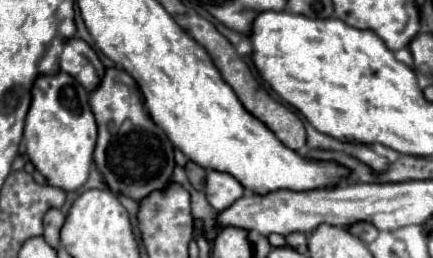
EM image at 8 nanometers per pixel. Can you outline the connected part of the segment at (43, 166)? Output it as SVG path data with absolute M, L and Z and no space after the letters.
M69 73L39 77L33 85L33 101L25 119L27 155L49 185L77 191L85 185L93 161L97 125L89 107L89 93Z

